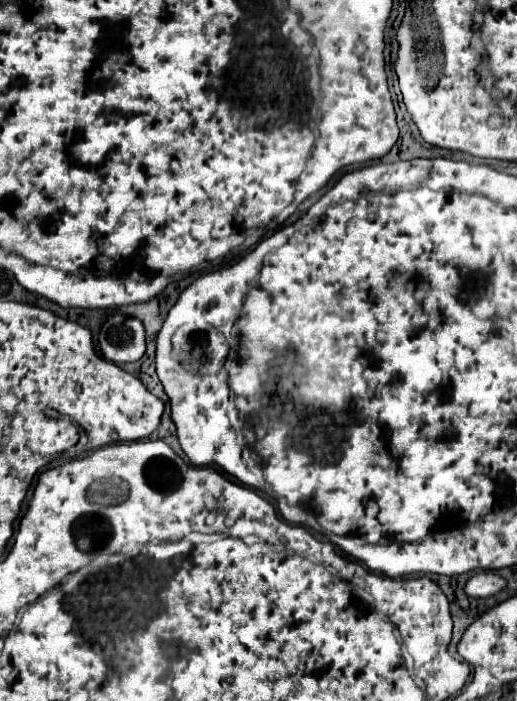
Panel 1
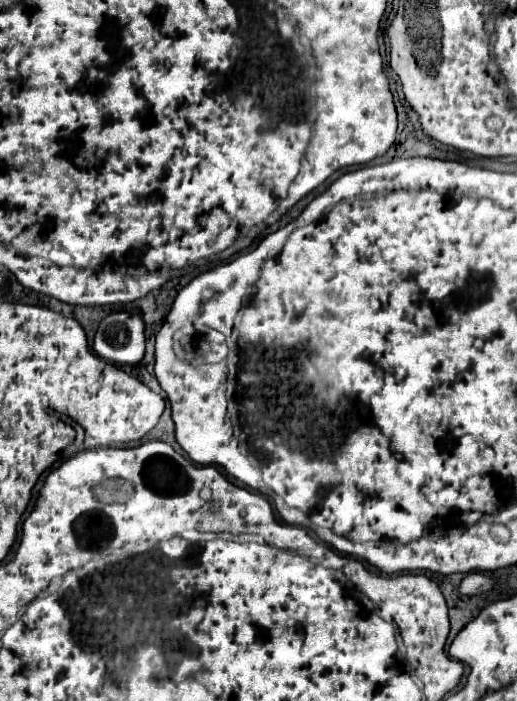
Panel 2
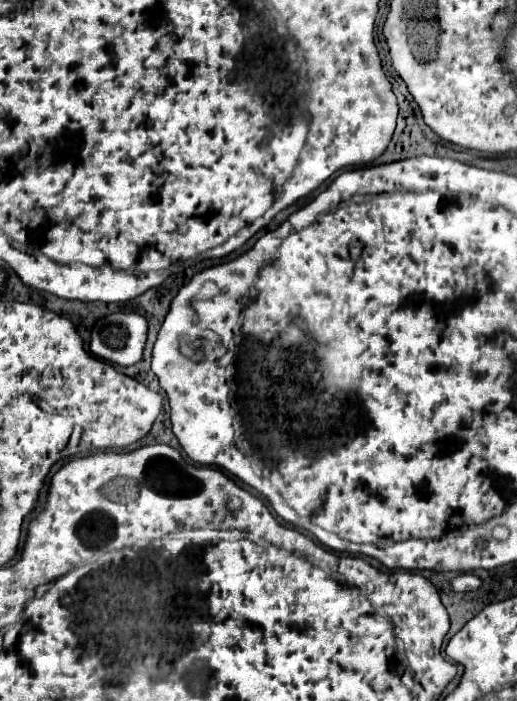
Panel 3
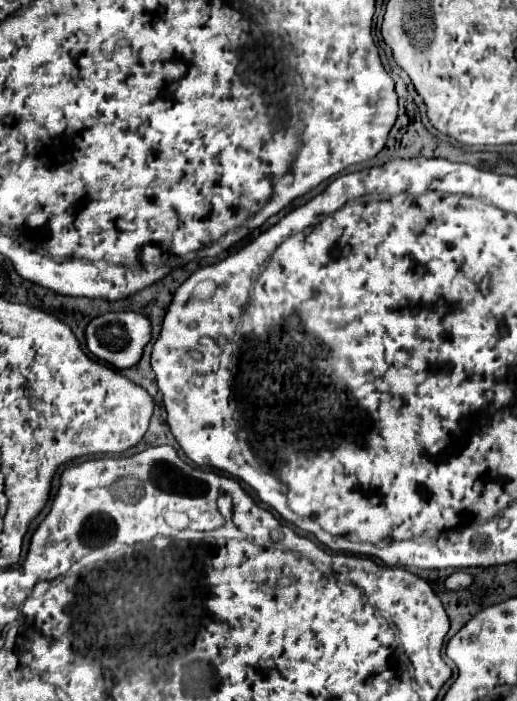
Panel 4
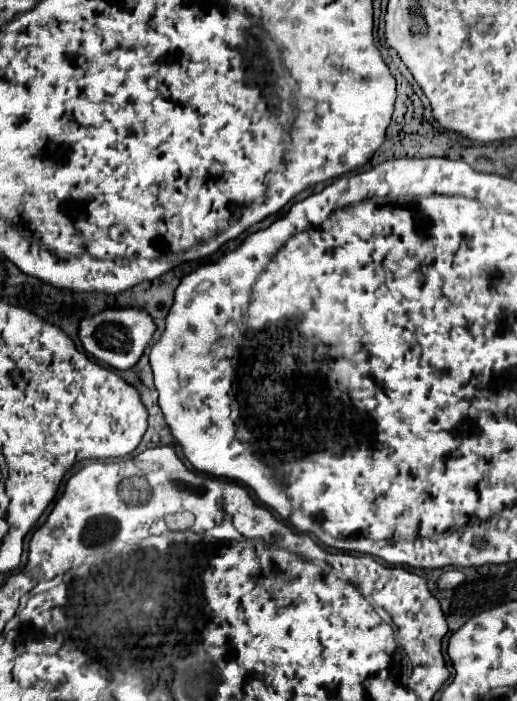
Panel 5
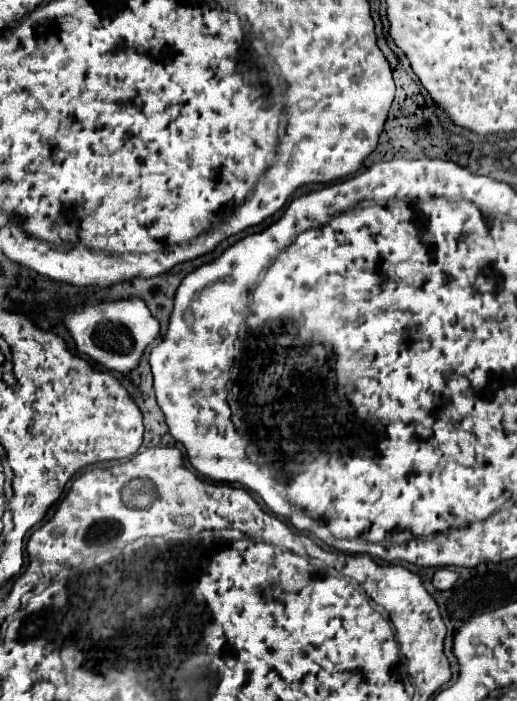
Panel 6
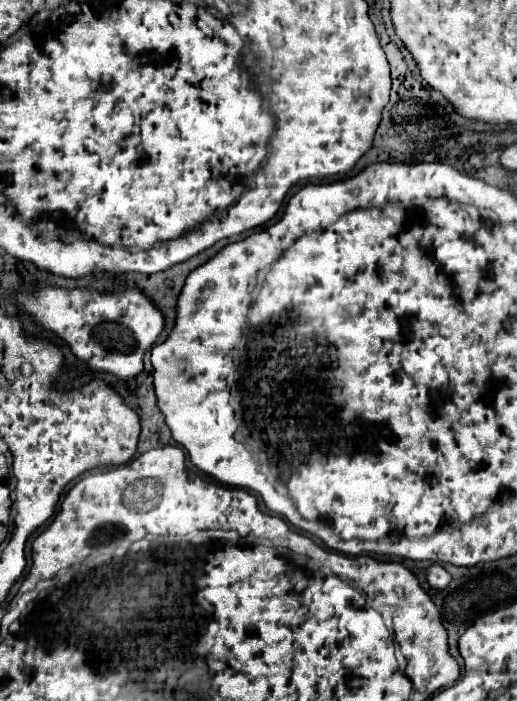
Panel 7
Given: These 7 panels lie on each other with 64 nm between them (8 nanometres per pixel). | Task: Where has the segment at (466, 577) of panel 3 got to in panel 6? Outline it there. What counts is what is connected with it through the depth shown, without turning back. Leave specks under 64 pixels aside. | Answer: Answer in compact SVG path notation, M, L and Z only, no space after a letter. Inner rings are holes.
M438 568L432 576L432 584L438 590L450 590L456 580L458 580L458 572L454 572L454 570L450 572L448 568Z

